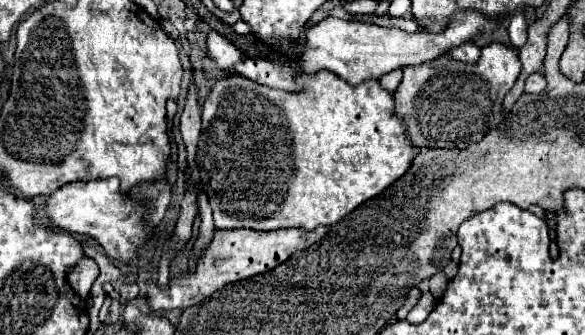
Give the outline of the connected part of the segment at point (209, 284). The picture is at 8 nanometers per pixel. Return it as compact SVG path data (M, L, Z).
M319 226L315 230L301 230L301 228L281 228L271 232L255 232L255 230L215 230L215 236L211 240L209 250L205 252L205 260L197 264L195 274L185 274L183 278L171 280L169 288L163 292L157 284L147 286L147 300L151 310L185 310L189 306L195 306L197 302L203 302L209 298L215 290L219 290L225 284L245 280L255 274L263 274L267 270L273 270L281 262L289 260L291 254L297 250L309 248L317 240L325 236L327 228Z

